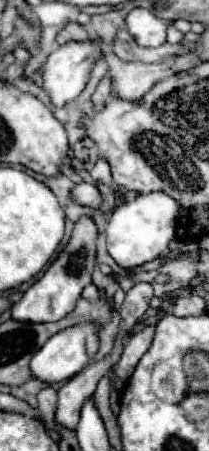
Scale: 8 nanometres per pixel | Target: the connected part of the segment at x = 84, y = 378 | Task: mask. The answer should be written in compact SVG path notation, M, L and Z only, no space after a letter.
M118 334L116 342L114 342L114 350L110 356L106 356L102 362L88 364L78 376L68 380L60 388L58 404L56 404L56 412L54 412L54 418L58 424L62 424L68 430L76 430L84 402L94 394L98 380L112 370L112 366L118 362L120 354L122 354L122 340Z

